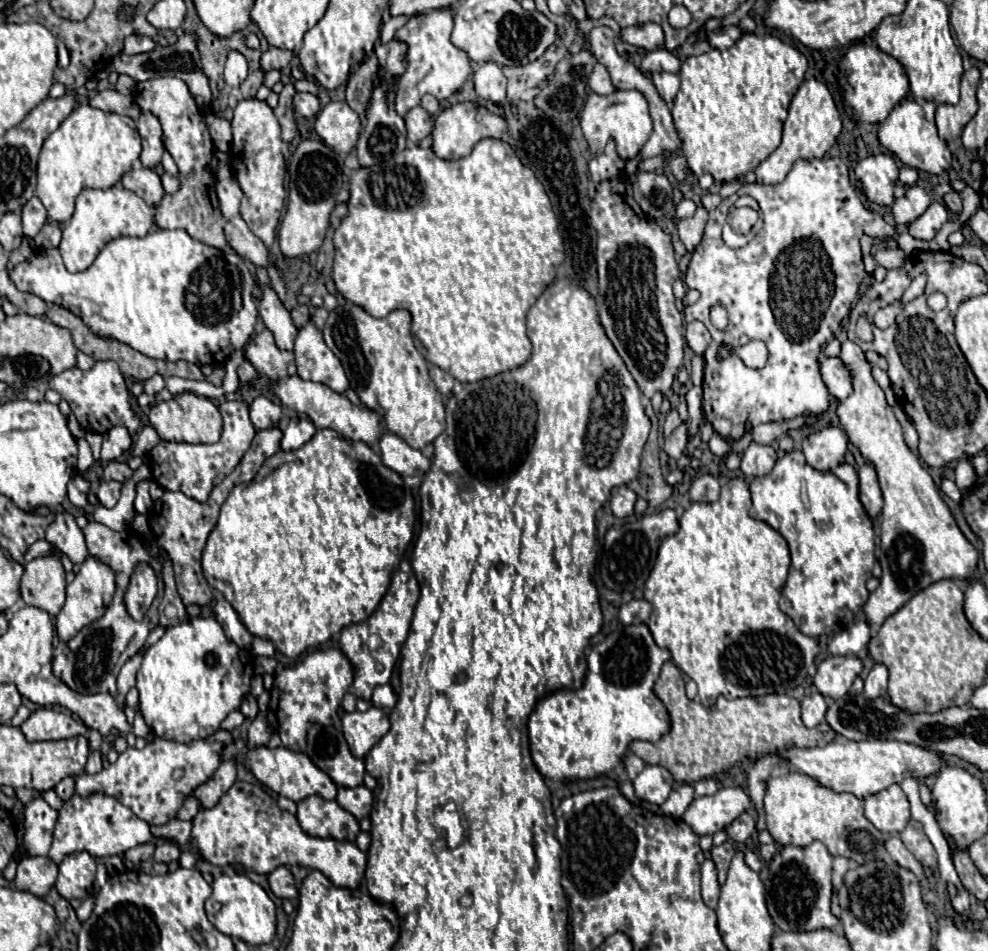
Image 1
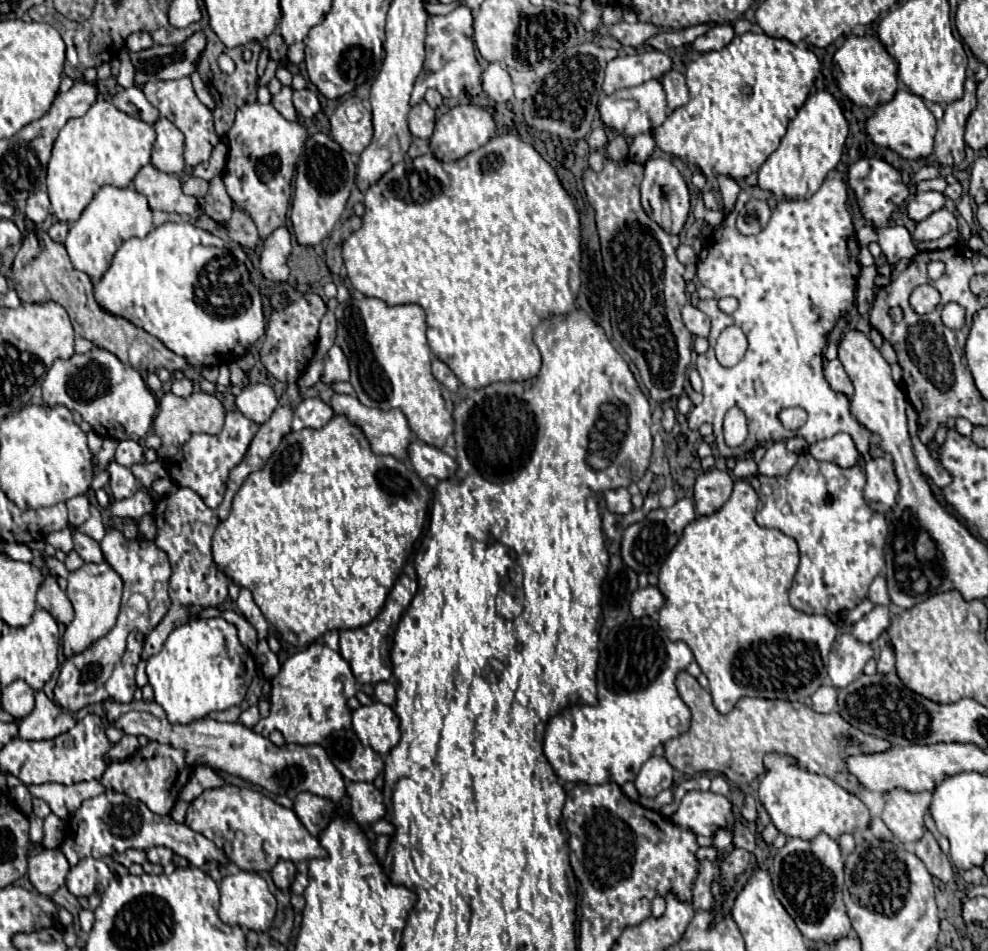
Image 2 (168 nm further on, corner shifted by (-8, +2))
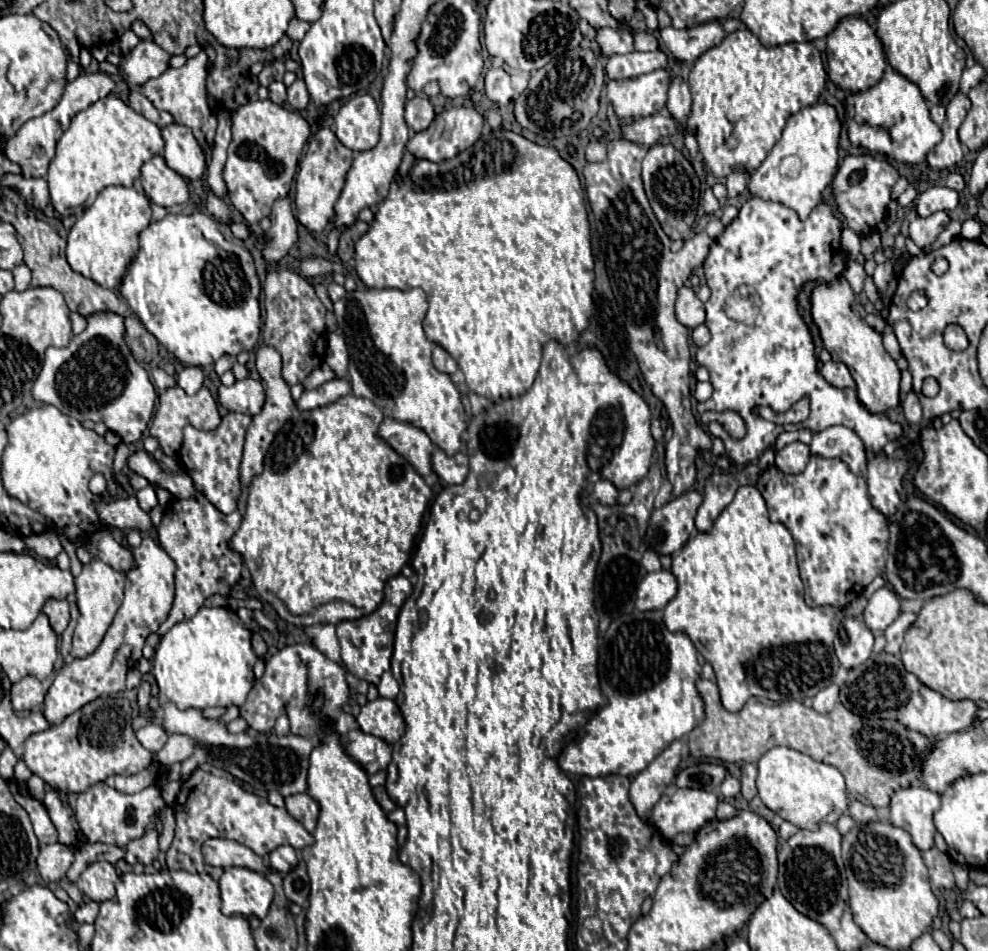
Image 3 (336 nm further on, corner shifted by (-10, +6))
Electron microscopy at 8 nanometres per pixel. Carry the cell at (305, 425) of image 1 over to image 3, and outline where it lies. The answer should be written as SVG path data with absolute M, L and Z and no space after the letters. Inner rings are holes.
M342 377L330 379L316 389L304 391L304 395L298 401L298 409L304 411L304 409L316 409L316 407L322 407L322 405L330 405L330 403L338 401L340 397L348 395L350 391L352 391L352 387L350 387L348 379L342 379Z

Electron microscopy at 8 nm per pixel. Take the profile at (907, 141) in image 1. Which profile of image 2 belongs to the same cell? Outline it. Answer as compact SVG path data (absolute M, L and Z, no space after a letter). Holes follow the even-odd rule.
M900 89L890 103L880 105L874 115L866 123L868 137L880 145L890 147L892 151L900 153L904 159L926 159L934 153L934 135L936 135L936 119L926 109L924 101L910 93L908 89Z

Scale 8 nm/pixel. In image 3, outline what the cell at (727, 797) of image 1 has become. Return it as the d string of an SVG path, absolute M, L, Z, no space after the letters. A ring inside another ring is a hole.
M676 789L672 795L662 795L652 809L652 823L664 839L678 833L694 833L706 821L716 817L718 799L704 789Z

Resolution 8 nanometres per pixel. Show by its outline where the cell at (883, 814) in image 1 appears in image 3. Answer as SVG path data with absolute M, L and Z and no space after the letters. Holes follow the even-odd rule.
M914 785L894 793L890 803L890 823L906 829L920 851L934 847L934 813L940 809L940 795Z

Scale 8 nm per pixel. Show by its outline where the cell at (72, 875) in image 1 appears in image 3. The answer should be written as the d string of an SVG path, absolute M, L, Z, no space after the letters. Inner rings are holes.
M98 861L98 863L92 863L86 867L86 871L80 875L76 885L92 901L102 903L102 901L114 897L114 893L116 893L114 879L116 879L116 869L106 861Z

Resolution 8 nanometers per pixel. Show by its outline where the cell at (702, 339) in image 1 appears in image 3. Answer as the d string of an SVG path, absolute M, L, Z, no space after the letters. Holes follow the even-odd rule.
M680 287L678 289L676 319L688 329L694 329L696 325L702 325L704 319L706 319L704 303L696 297L696 293L690 287Z

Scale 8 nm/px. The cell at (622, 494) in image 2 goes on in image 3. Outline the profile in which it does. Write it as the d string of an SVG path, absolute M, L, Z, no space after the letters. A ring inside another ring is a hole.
M600 479L600 481L594 485L594 495L596 495L596 499L598 499L602 505L616 505L618 489L616 489L610 481Z

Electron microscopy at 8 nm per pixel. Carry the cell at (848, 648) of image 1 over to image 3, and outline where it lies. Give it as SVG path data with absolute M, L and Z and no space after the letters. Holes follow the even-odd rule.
M880 587L868 599L868 605L864 609L864 621L874 633L884 631L888 625L896 621L896 617L900 615L900 607L900 597L892 589Z

